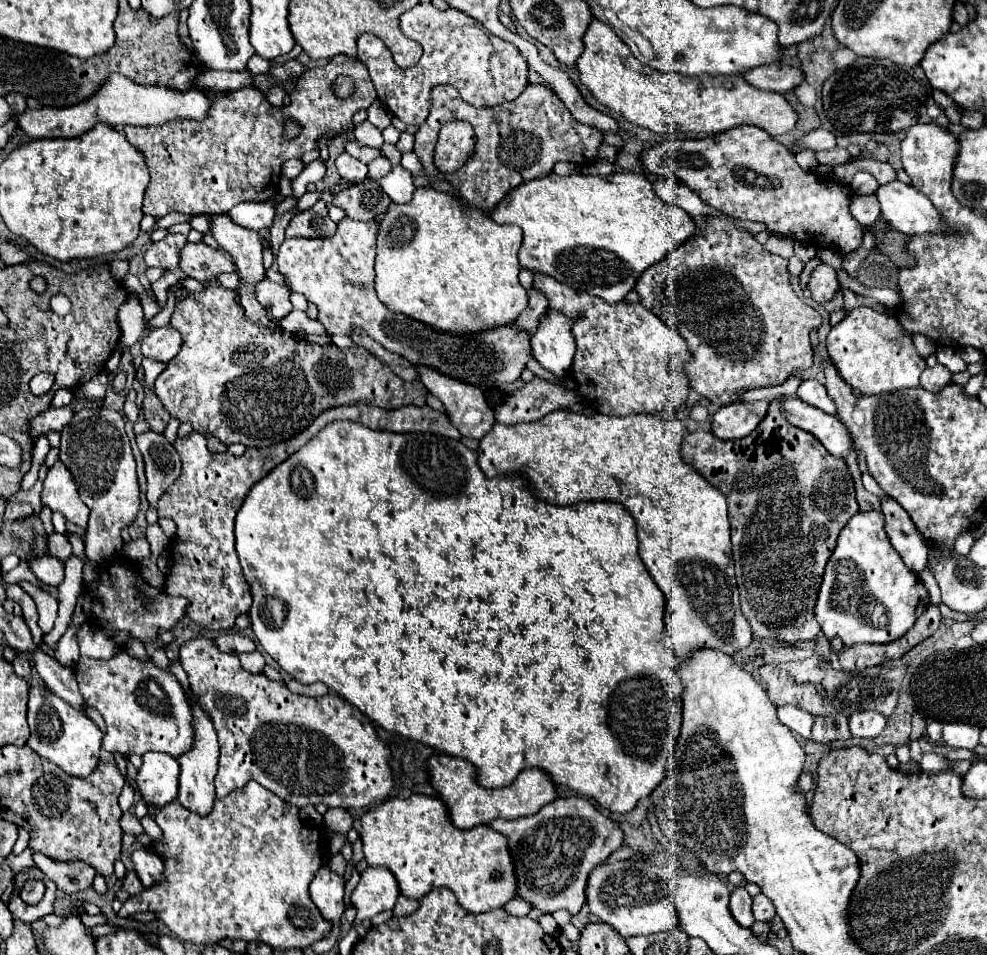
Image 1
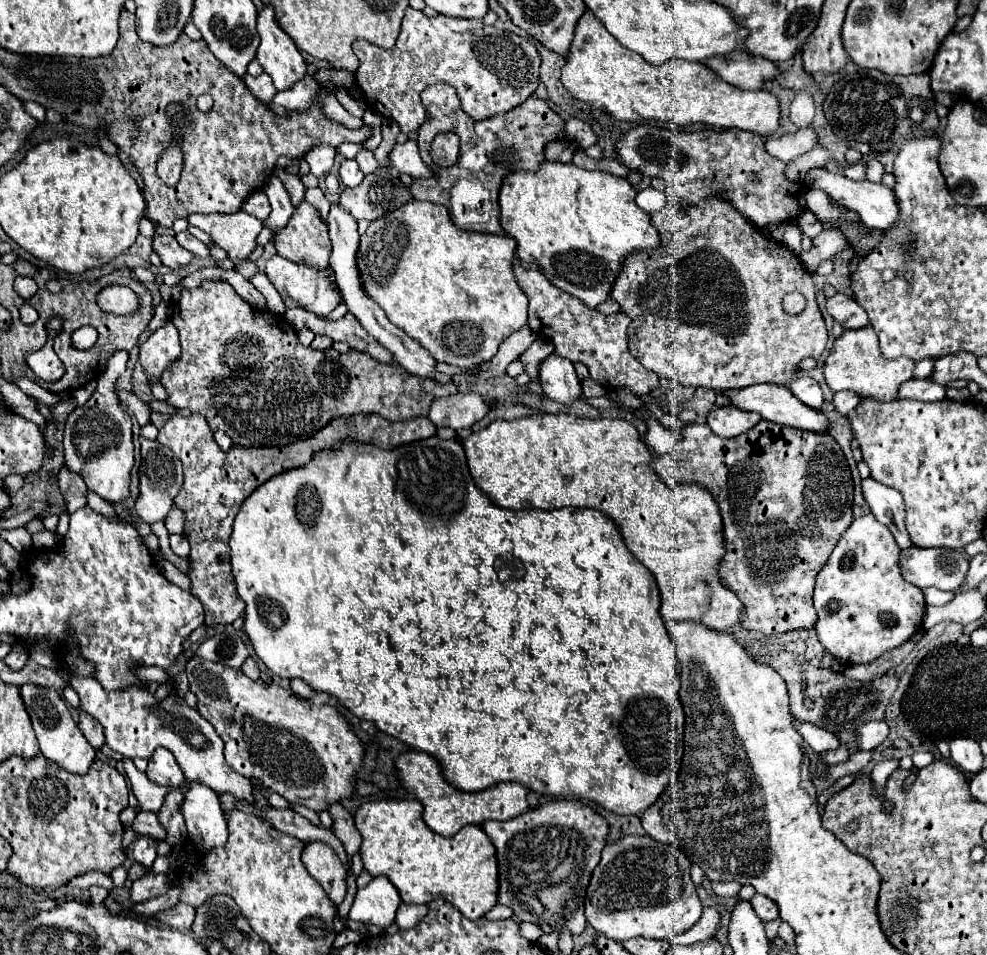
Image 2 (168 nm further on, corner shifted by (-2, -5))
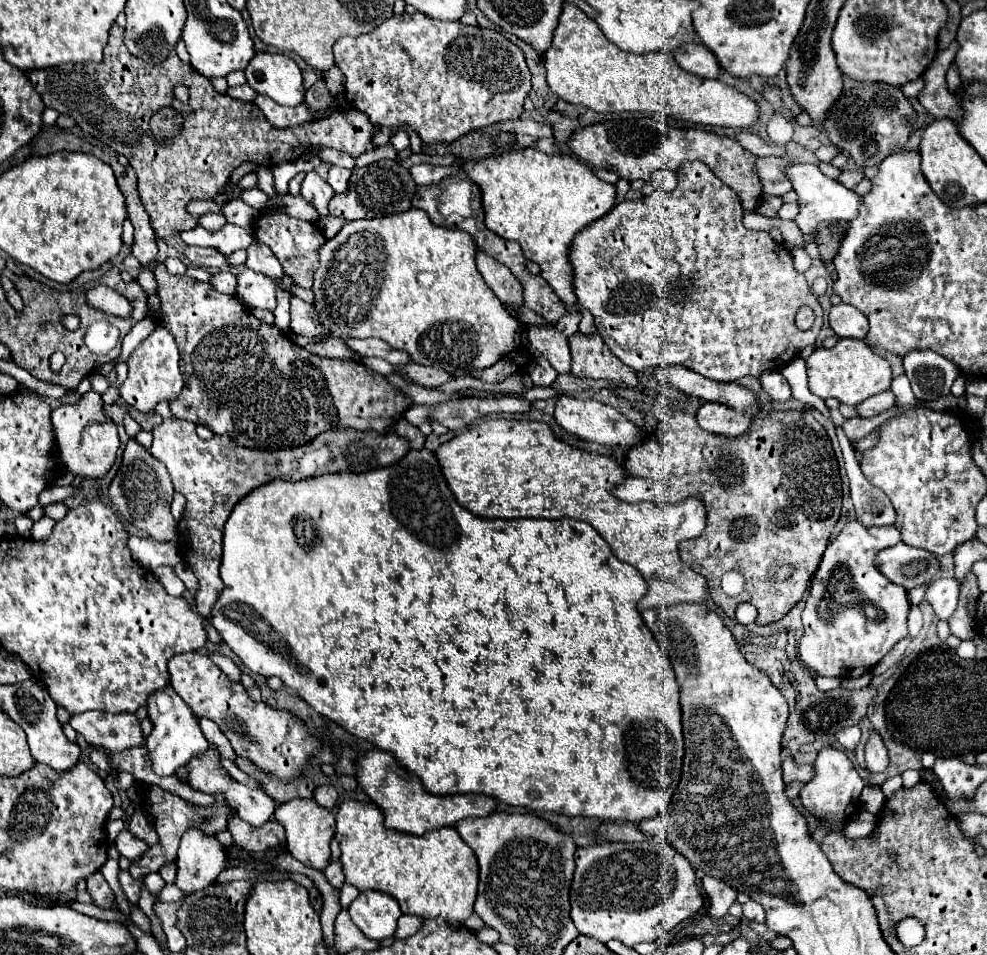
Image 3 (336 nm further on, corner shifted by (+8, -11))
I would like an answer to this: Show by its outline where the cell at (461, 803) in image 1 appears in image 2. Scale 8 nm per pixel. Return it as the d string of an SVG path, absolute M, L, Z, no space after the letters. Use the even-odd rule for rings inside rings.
M409 751L409 753L399 755L395 765L399 771L401 785L407 789L407 793L415 795L423 803L425 807L423 819L439 835L451 837L465 825L481 825L483 821L489 821L489 819L509 821L529 811L529 803L527 803L529 789L521 787L519 783L497 783L489 789L467 793L467 791L451 787L451 783L443 779L441 763L435 761L435 757L421 753L421 751Z

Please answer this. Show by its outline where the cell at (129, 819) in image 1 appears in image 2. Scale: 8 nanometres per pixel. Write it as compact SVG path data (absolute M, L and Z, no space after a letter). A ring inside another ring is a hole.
M139 811L131 829L137 833L137 835L151 835L155 839L165 839L165 829L161 827L161 823L157 821L157 815L155 813L147 813L147 811Z

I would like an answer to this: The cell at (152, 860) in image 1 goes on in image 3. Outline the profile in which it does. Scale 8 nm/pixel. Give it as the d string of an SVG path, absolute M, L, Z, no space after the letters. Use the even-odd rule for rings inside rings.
M123 829L123 831L117 835L115 847L117 847L119 855L123 855L123 857L127 857L127 859L131 859L131 861L137 859L137 857L141 857L141 855L149 849L149 845L143 843L141 839L135 839L135 835L129 833L129 829Z

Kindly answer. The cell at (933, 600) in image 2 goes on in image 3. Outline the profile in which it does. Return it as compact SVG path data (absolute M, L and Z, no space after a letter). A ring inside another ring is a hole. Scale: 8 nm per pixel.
M951 577L951 579L935 579L929 585L925 599L931 603L939 619L949 621L949 617L957 607L957 595L959 595L959 583Z

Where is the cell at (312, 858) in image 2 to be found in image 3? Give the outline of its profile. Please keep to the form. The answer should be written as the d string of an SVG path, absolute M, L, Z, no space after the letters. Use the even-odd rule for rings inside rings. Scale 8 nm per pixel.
M291 799L279 803L275 809L275 821L285 827L287 833L287 851L299 859L303 865L323 871L329 865L329 843L335 833L335 813L317 805L315 799Z

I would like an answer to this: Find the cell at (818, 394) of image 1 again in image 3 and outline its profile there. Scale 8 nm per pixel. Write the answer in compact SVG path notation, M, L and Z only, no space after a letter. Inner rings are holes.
M765 369L759 375L759 381L771 399L775 399L775 401L789 401L791 399L791 387L789 387L787 379L781 375L781 371Z

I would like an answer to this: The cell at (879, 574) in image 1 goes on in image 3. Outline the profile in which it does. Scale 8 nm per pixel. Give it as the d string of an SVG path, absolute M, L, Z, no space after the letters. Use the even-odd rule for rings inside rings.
M851 521L843 527L837 539L825 549L819 569L811 581L811 595L803 609L803 637L799 641L799 657L821 677L861 677L869 673L891 647L907 637L909 601L907 591L901 585L891 583L875 567L875 557L881 549L901 541L901 533L895 525L889 527L863 527L859 521Z

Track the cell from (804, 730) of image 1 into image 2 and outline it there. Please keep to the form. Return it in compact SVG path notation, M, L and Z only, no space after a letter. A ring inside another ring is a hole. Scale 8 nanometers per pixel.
M795 721L795 729L801 733L803 741L805 741L809 747L812 747L815 752L824 752L827 751L827 749L837 749L837 747L839 747L839 739L837 739L833 733L821 729L821 727L817 727L817 725Z

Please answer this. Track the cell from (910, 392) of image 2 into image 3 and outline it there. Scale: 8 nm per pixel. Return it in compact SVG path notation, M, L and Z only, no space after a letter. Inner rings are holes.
M883 391L883 393L877 393L875 397L869 397L867 401L863 401L863 405L857 405L857 413L859 413L859 417L875 417L893 407L895 407L893 393Z

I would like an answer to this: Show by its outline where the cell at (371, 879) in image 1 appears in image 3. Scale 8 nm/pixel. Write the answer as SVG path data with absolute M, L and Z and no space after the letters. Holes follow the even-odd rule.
M363 891L351 903L349 915L353 923L369 937L369 939L387 939L395 935L397 919L401 917L399 903L381 891Z

